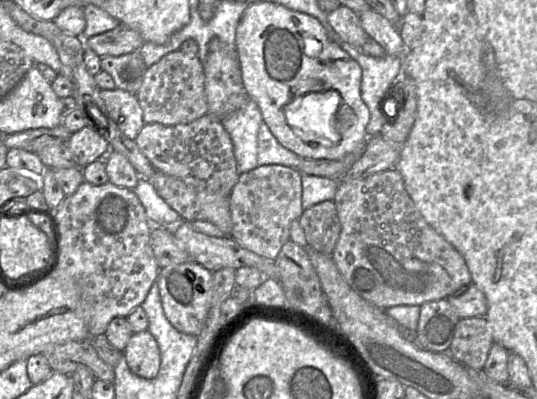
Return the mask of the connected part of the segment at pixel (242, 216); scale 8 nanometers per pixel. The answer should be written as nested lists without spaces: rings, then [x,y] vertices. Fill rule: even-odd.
[[[283,165],[259,166],[241,174],[229,196],[232,237],[243,248],[275,260],[290,239],[290,225],[299,219],[302,208],[302,174]]]

